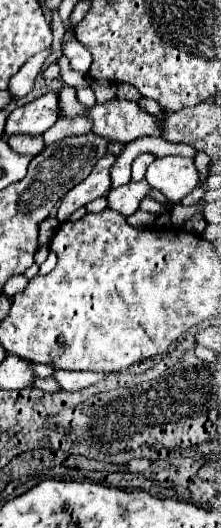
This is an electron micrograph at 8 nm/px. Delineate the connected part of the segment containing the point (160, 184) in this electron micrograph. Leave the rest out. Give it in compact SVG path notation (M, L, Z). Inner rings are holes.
M170 155L156 159L148 167L146 181L166 195L168 201L178 203L198 185L198 171L192 159Z

